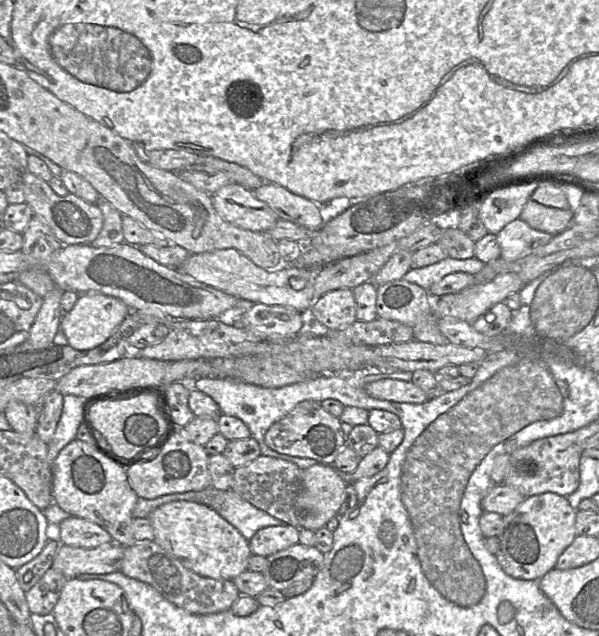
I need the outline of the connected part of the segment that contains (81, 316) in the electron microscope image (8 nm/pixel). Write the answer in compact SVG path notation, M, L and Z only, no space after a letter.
M98 291L78 294L74 307L63 313L59 329L64 333L69 346L76 350L89 350L104 343L130 313L130 309L120 299Z

